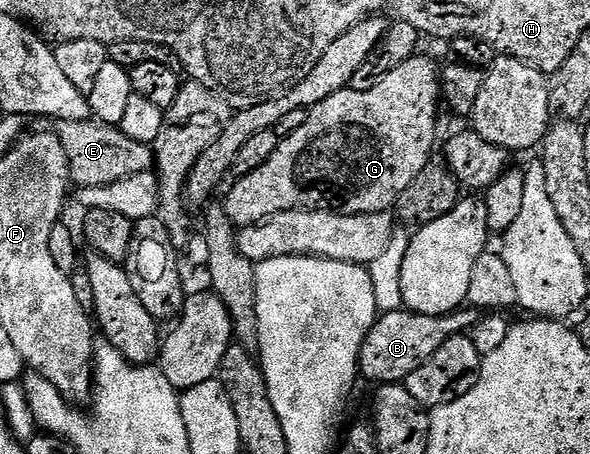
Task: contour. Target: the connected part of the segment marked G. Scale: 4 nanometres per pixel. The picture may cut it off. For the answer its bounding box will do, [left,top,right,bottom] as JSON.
[223,55,442,227]

